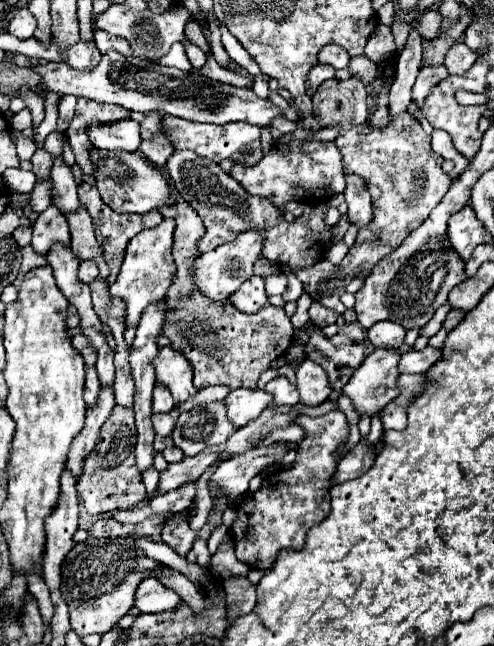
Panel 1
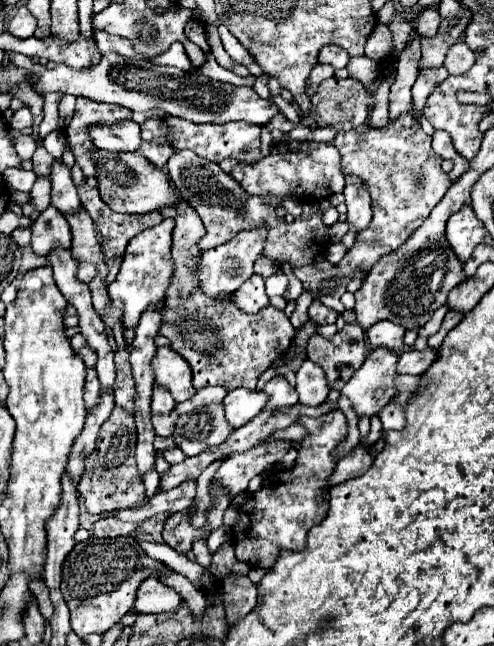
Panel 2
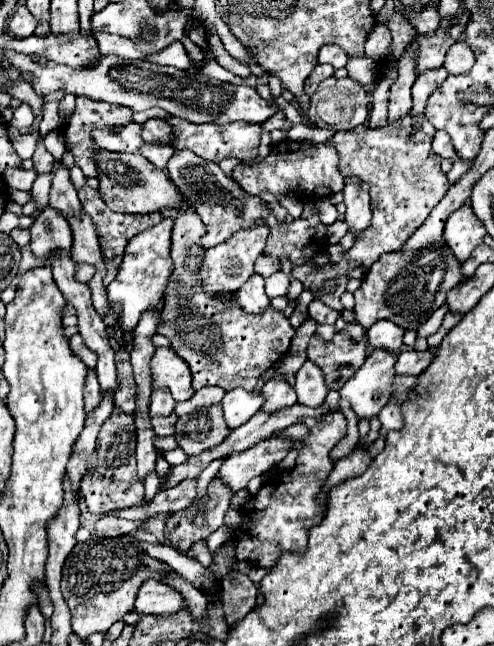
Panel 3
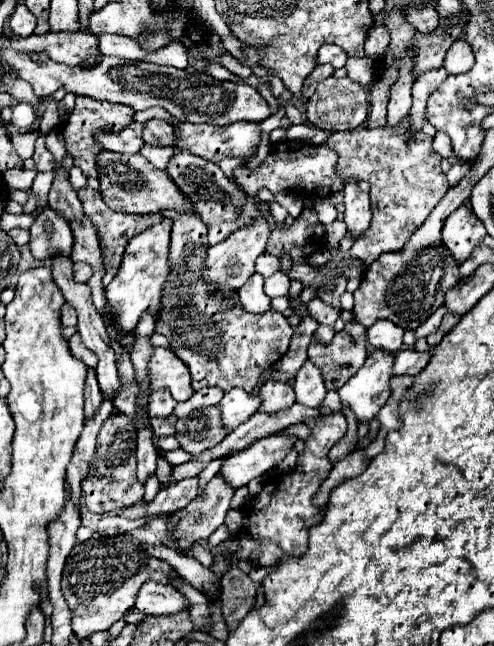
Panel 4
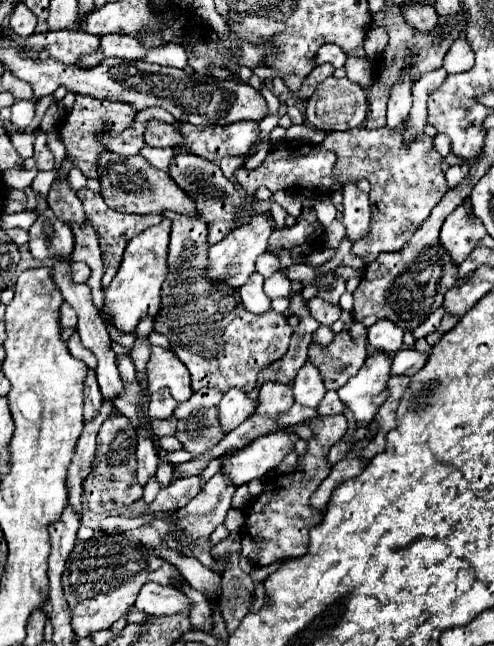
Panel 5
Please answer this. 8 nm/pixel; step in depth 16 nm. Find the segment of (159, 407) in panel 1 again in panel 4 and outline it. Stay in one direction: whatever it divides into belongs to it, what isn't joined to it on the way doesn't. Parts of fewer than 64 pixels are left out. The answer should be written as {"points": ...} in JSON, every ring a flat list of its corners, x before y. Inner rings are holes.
{"points":[[166,388,160,389,150,394,150,404,148,404,148,414,150,418,168,418,174,408,176,400,172,400,172,394]]}

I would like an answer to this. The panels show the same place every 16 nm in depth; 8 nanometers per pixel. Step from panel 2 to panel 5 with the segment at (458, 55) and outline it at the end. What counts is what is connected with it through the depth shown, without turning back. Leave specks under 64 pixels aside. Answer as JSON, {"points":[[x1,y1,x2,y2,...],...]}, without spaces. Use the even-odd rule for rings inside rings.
{"points":[[462,34,444,56,444,70,448,74,462,73,470,70,475,63,472,46,468,44,466,36]]}

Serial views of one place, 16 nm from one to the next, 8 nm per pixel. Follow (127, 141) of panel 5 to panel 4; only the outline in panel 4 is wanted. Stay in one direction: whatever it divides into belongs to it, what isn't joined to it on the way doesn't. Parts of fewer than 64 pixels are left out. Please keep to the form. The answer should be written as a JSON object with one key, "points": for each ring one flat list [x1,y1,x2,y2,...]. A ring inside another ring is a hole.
{"points":[[134,122,132,126,128,126,118,136,112,136,110,132,100,132,100,144,104,144,104,148,110,150,110,152,138,154,140,148,142,148,142,144,144,144,142,130,144,130,144,124]]}

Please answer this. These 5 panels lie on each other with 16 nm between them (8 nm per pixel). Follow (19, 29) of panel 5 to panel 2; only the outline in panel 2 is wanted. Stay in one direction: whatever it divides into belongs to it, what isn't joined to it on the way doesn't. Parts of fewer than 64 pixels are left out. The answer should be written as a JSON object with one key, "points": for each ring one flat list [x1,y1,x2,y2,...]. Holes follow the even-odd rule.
{"points":[[20,6,16,16,8,22,8,32,16,38,30,38,36,30,36,18,28,12,26,6]]}

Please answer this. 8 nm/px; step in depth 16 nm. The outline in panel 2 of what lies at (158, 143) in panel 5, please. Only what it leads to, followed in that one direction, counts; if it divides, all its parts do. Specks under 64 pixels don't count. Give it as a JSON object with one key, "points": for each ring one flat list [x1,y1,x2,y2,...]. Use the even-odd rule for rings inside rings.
{"points":[[156,116,148,118,142,124,142,140,146,140,146,142,152,142,156,138,166,138,168,140,168,134,170,134,170,128,166,126,164,120,160,120]]}

